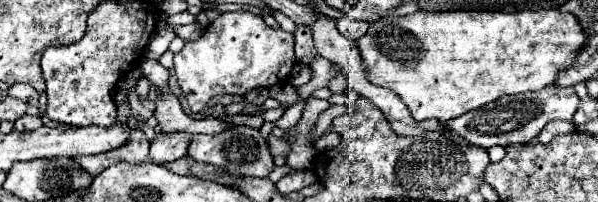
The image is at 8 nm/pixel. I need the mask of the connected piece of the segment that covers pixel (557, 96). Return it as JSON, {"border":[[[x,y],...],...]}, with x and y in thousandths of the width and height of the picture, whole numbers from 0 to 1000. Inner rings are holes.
{"border":[[[913,421],[903,450],[883,450],[873,470],[843,470],[839,490],[813,520],[809,559],[779,559],[763,589],[753,589],[739,609],[742,629],[773,658],[776,688],[783,688],[793,718],[803,728],[826,728],[826,718],[856,718],[856,708],[873,708],[893,688],[913,609],[936,589],[936,599],[957,599],[963,530],[970,520],[970,480],[963,470],[960,431],[930,431],[930,421]],[[799,569],[799,579],[796,579]],[[806,589],[813,629],[813,668],[806,668]],[[799,649],[799,658],[793,658]]]}

